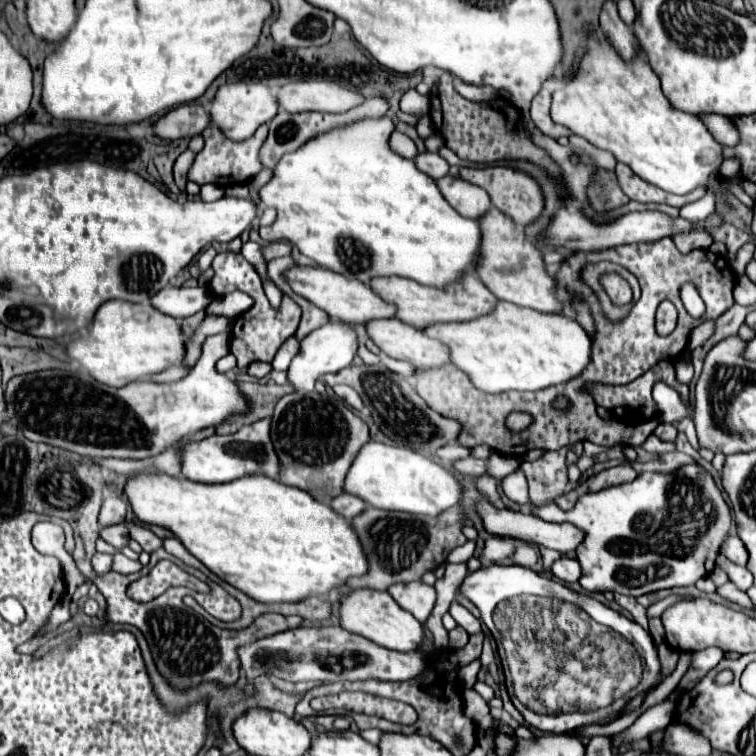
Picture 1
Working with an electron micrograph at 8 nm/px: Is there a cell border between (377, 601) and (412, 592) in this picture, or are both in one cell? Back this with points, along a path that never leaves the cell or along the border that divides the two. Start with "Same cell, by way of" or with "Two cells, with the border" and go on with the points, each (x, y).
Two cells, with the border (388, 591), (388, 594), (394, 598), (398, 606), (401, 606), (406, 612), (410, 612), (418, 622), (423, 623)

